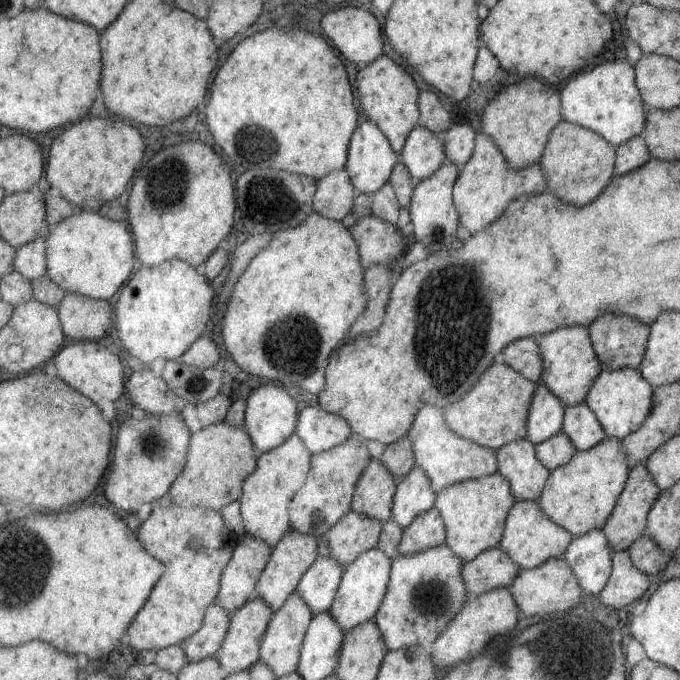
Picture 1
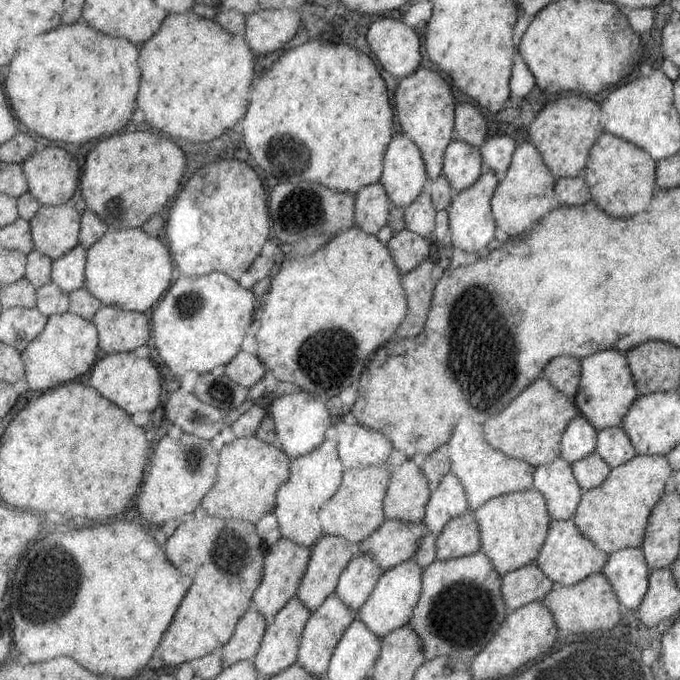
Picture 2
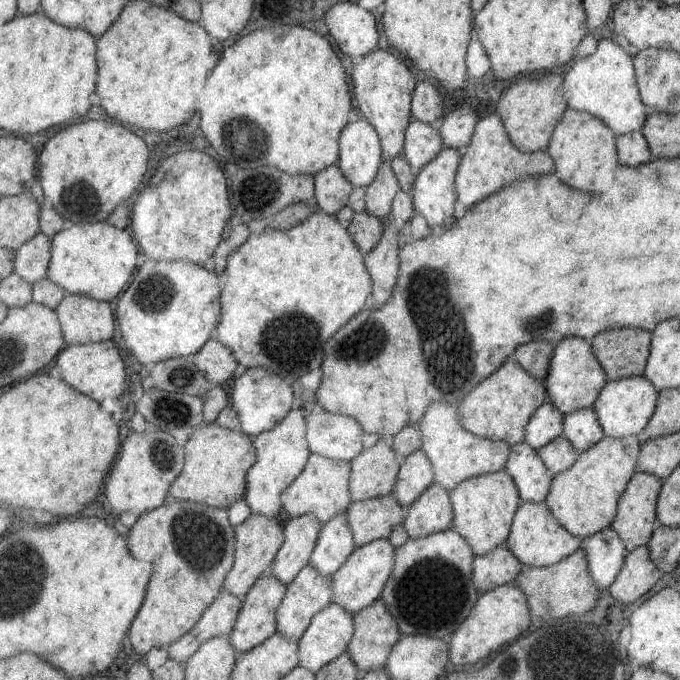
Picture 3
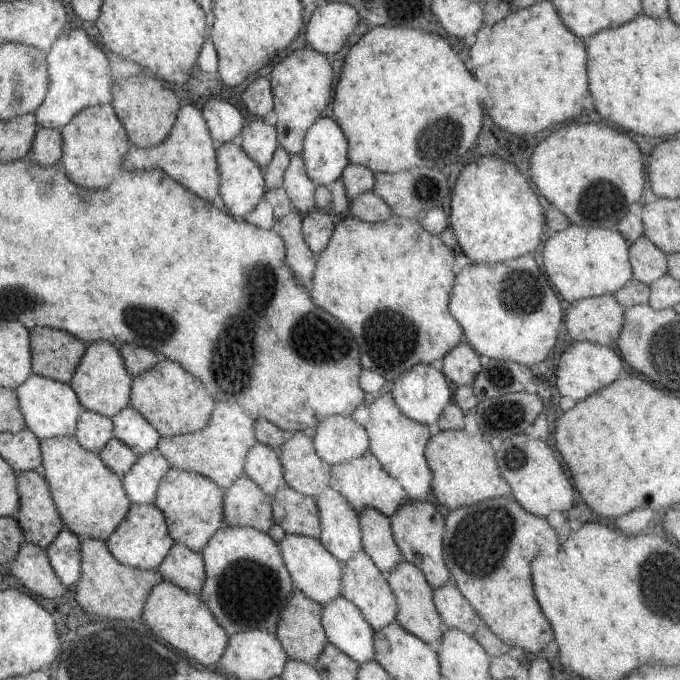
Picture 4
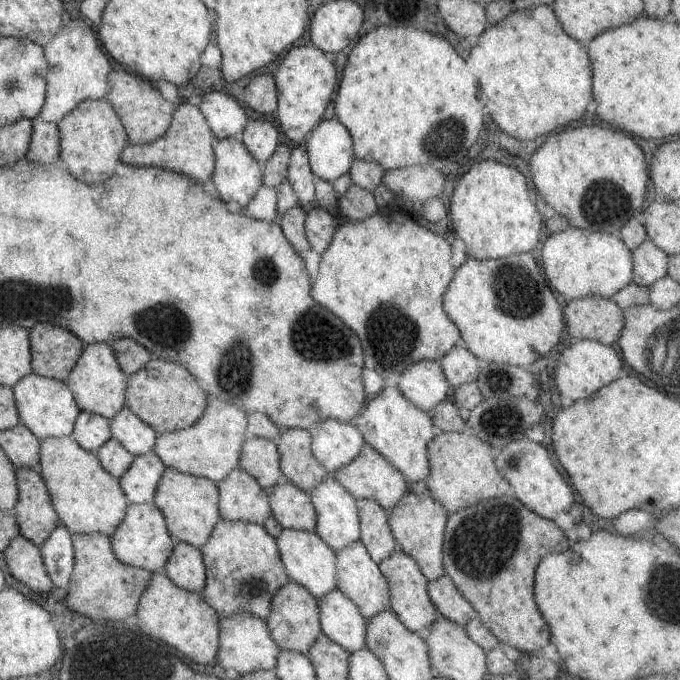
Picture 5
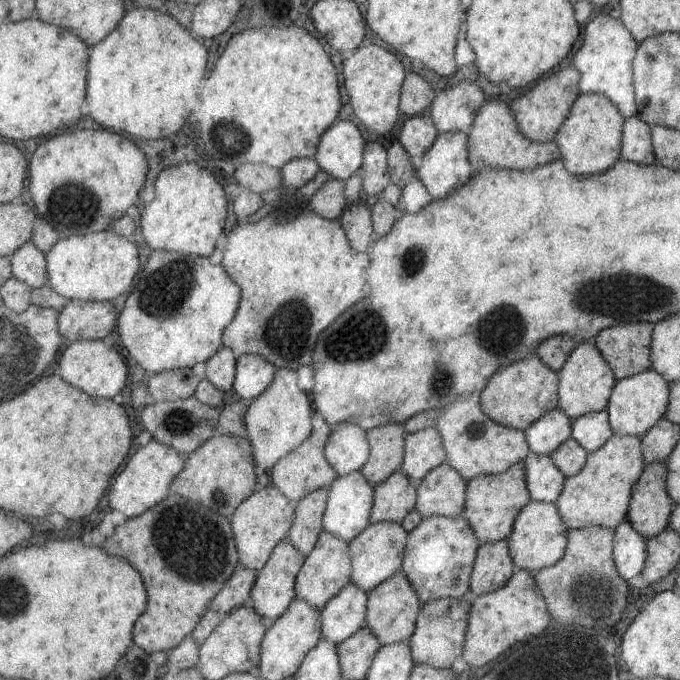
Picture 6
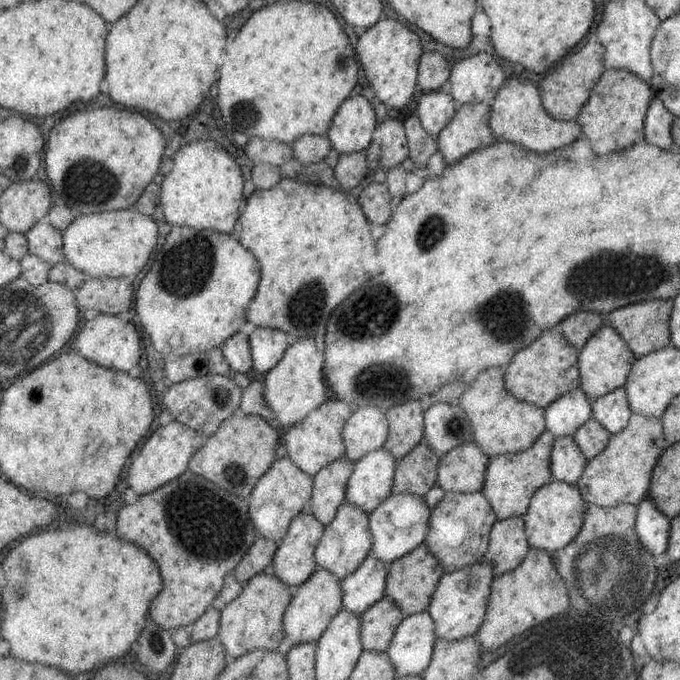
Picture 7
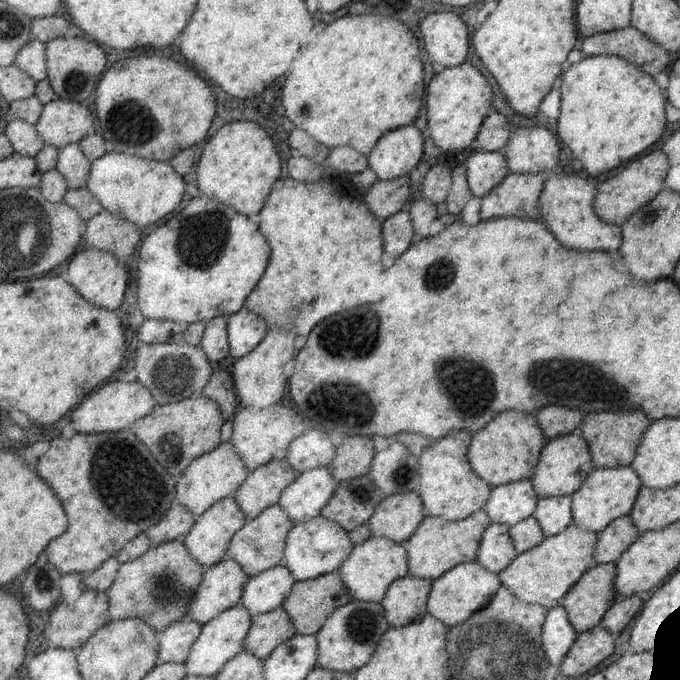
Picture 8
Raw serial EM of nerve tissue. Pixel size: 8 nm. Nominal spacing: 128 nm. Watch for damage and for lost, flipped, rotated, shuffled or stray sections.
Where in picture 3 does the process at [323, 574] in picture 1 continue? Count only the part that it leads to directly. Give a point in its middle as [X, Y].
[337, 542]

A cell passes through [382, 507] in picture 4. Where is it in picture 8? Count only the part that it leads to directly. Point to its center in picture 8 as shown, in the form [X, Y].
[263, 436]

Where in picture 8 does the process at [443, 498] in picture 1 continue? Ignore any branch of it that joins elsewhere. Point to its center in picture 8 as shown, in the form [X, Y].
[439, 544]

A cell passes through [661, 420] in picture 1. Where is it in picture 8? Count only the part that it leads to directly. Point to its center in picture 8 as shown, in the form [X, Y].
[652, 510]

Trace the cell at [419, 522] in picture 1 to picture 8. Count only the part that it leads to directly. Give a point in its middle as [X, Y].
[396, 519]

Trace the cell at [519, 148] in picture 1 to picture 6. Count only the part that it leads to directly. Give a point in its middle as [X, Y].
[538, 114]

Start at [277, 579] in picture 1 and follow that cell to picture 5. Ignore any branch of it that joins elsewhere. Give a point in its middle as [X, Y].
[371, 529]

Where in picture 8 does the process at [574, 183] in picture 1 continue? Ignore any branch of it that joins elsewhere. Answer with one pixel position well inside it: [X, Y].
[654, 239]

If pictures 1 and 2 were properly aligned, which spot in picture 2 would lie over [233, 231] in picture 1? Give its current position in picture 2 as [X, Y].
[270, 245]

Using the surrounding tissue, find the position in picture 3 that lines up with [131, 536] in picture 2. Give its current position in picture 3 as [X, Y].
[98, 524]

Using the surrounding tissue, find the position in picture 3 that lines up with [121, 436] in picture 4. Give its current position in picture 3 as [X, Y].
[558, 436]

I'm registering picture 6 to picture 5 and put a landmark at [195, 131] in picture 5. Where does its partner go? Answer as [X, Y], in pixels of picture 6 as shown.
[484, 131]

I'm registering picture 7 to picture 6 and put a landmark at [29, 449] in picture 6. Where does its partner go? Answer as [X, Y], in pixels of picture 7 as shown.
[45, 424]

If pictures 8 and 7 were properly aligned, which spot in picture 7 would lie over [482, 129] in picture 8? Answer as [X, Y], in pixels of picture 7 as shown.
[420, 72]

